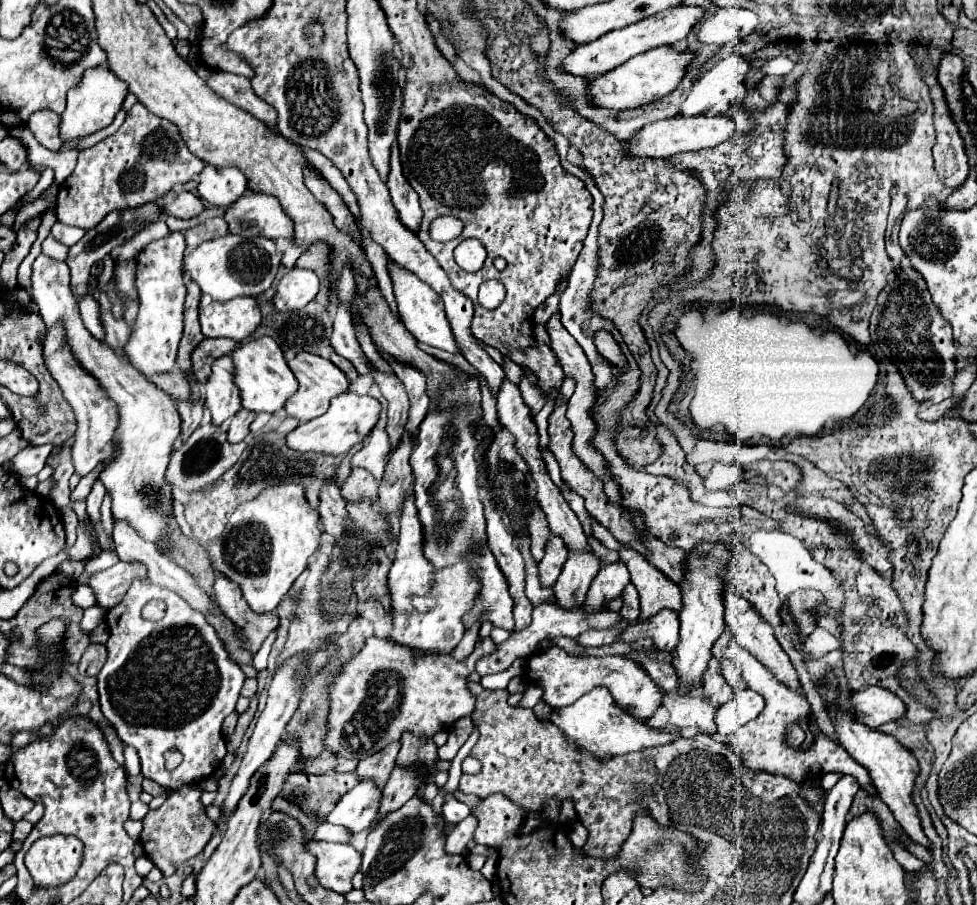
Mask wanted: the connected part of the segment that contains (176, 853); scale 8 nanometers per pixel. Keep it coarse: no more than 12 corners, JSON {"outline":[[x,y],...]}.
{"outline":[[197,784],[143,818],[141,846],[165,876],[215,834]]}

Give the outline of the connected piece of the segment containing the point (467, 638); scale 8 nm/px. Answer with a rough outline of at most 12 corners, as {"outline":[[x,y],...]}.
{"outline":[[475,622],[451,655],[465,660],[474,650],[482,622]]}

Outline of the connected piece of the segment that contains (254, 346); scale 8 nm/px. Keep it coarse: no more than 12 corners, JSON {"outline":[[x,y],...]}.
{"outline":[[251,338],[231,354],[241,406],[277,412],[299,382],[279,344]]}

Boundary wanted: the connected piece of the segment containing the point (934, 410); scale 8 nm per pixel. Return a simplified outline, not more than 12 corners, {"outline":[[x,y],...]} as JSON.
{"outline":[[947,398],[941,404],[931,404],[921,410],[919,416],[925,420],[937,420],[943,416],[953,400]]}

